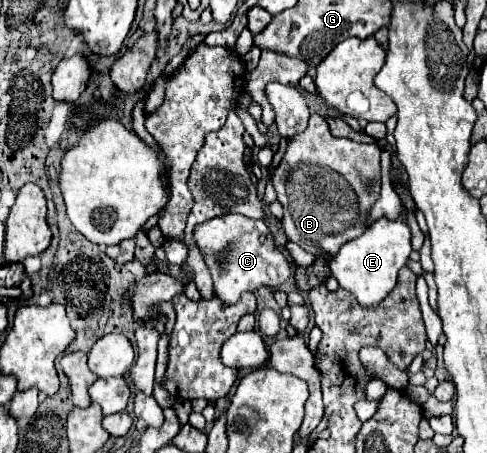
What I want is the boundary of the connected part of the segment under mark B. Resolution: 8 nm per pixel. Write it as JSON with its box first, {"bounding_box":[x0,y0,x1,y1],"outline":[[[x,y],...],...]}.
{"bounding_box":[273,114,381,256],"outline":[[[313,114],[309,118],[307,130],[301,136],[293,136],[289,140],[287,152],[281,164],[277,166],[273,178],[277,200],[283,204],[281,224],[285,236],[313,256],[335,254],[345,242],[361,236],[369,226],[369,212],[381,192],[379,156],[381,156],[381,148],[375,142],[367,144],[367,142],[353,142],[349,138],[333,138],[327,120]]]}

